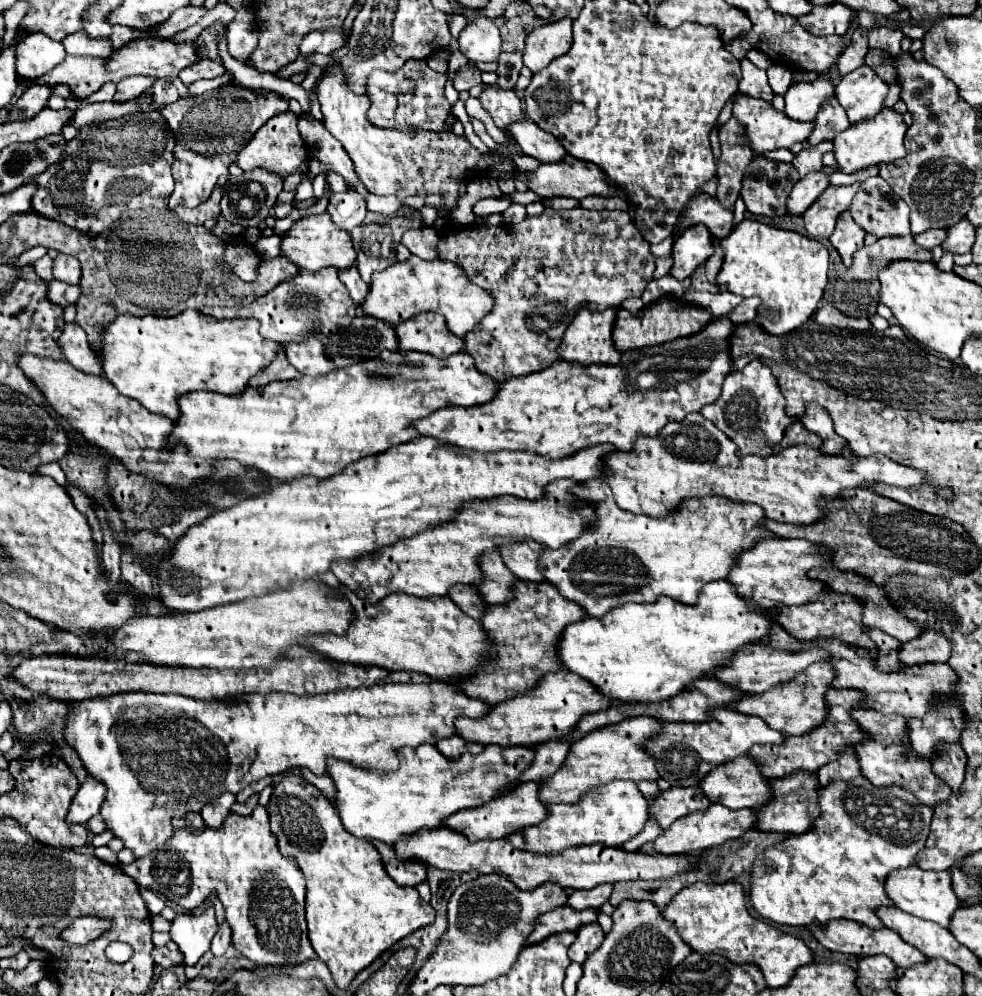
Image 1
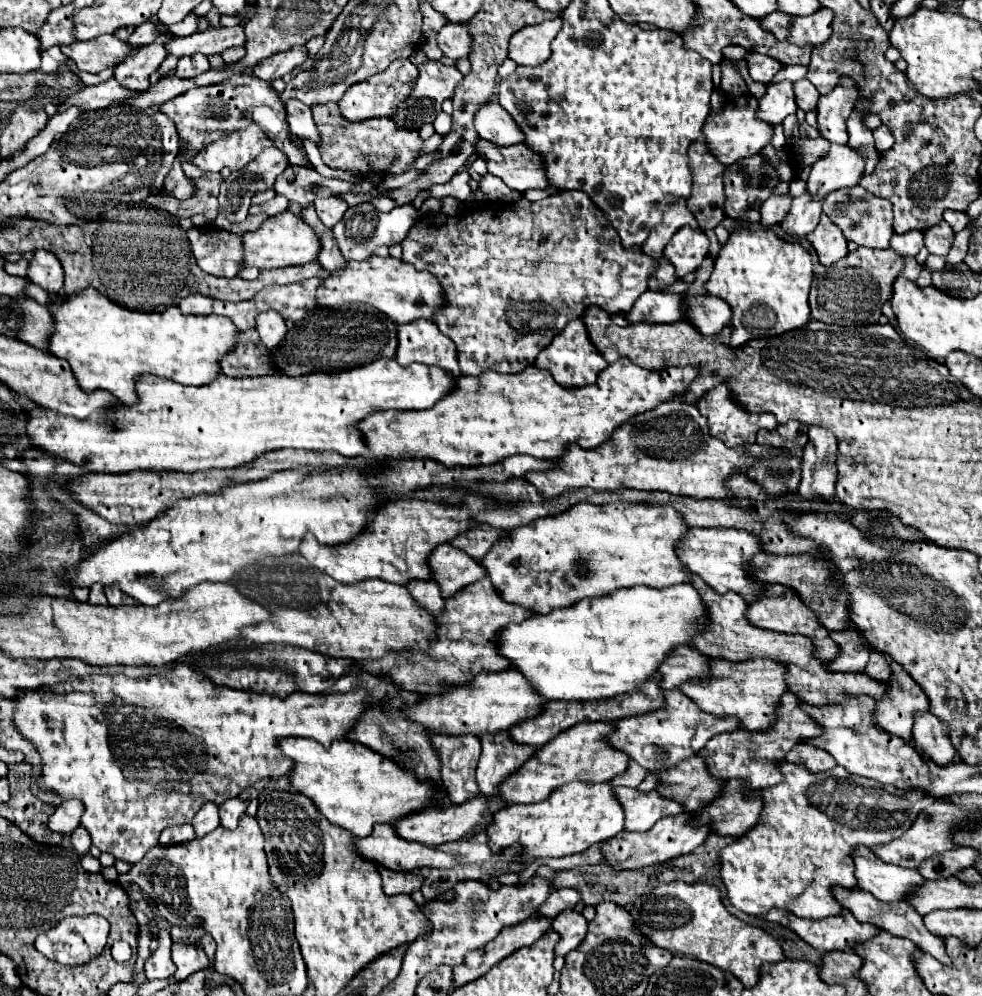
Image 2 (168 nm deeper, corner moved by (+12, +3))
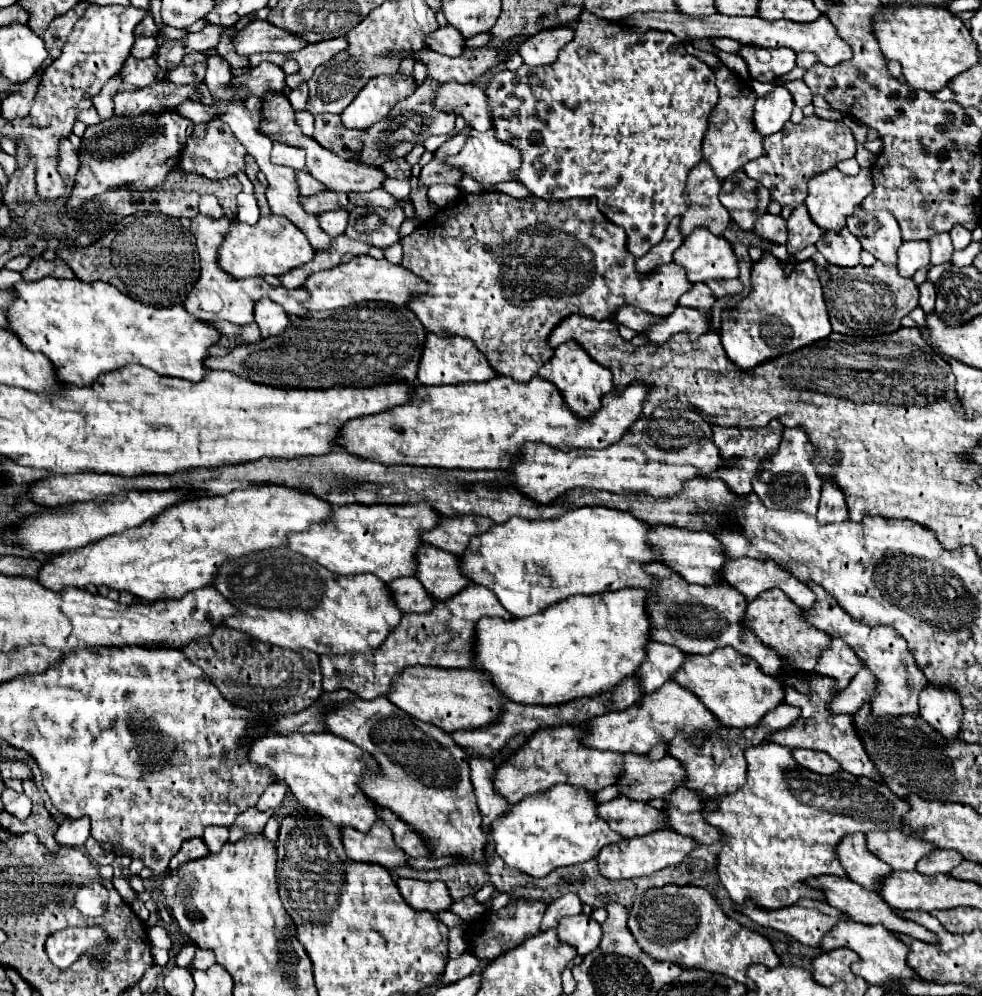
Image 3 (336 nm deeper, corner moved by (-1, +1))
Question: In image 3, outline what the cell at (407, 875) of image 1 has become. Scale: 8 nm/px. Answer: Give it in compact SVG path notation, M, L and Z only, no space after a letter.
M398 878L396 884L398 884L404 900L416 910L426 910L426 912L438 914L442 910L450 910L450 906L454 904L454 900L448 894L448 886L440 880L420 882L420 880Z

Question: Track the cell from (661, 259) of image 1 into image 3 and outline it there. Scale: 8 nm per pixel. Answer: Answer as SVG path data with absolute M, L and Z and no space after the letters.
M694 284L690 288L690 292L686 292L682 298L680 298L680 306L688 306L688 308L700 308L702 312L708 312L712 310L716 298L714 294L710 292L710 288L706 284Z

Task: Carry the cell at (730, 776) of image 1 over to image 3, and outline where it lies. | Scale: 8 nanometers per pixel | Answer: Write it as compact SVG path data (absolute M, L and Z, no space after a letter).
M624 754L624 776L616 780L616 788L632 800L648 802L652 798L664 798L664 794L678 786L670 772L684 772L684 766L668 754L658 762L646 756Z

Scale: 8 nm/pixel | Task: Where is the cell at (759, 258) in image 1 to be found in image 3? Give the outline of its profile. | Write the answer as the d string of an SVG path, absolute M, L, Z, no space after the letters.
M766 254L752 268L752 292L742 300L738 308L724 312L720 336L728 358L742 372L752 372L752 368L768 360L824 340L830 332L832 326L814 262L800 262L790 272L790 276L784 276L782 264L774 256Z

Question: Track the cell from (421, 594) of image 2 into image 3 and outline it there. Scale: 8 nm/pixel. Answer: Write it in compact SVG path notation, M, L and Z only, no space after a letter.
M416 578L408 580L392 580L388 584L392 588L392 596L396 596L396 606L400 606L400 612L428 612L434 606L434 600L426 594L424 586Z

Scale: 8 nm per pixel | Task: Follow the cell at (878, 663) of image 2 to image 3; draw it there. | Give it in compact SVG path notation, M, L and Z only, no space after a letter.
M862 668L852 682L838 692L830 702L830 712L844 712L844 714L854 714L862 704L868 704L872 692L876 688L876 680L870 670Z

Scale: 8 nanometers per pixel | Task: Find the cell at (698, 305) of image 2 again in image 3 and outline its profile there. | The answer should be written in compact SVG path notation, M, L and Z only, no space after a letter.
M678 306L670 316L666 316L660 324L656 324L656 328L642 332L642 336L646 340L652 340L654 344L664 344L678 332L688 332L690 338L696 340L698 336L706 334L708 330L710 330L710 322L704 312Z

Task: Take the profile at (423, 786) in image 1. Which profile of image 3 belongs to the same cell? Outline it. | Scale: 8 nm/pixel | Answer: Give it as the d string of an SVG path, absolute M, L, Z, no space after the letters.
M330 732L318 734L264 734L250 746L248 760L270 768L274 782L284 782L296 800L308 810L332 820L332 824L352 826L360 832L368 832L378 820L374 804L360 792L358 782L362 772L376 772L376 762L368 752L362 752L356 744L334 736Z

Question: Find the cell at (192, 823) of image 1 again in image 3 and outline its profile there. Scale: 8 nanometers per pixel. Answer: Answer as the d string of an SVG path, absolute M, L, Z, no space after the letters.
M194 838L194 840L188 840L182 848L180 848L180 852L172 858L172 868L176 870L182 862L188 862L188 860L196 860L196 858L204 858L204 856L208 856L210 852L208 852L208 848L202 844L202 840L200 838Z

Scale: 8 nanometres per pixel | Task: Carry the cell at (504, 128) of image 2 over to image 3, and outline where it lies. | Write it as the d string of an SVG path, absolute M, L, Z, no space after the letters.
M456 80L444 82L436 88L432 106L436 106L436 110L462 116L466 124L478 132L486 132L492 128L484 90L476 84L460 84Z

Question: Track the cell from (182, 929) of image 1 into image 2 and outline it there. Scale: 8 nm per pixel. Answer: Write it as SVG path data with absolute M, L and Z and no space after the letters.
M173 942L171 958L173 958L175 966L177 966L177 972L175 972L177 980L185 980L193 972L209 966L209 958L205 956L203 950L199 950L199 944Z

